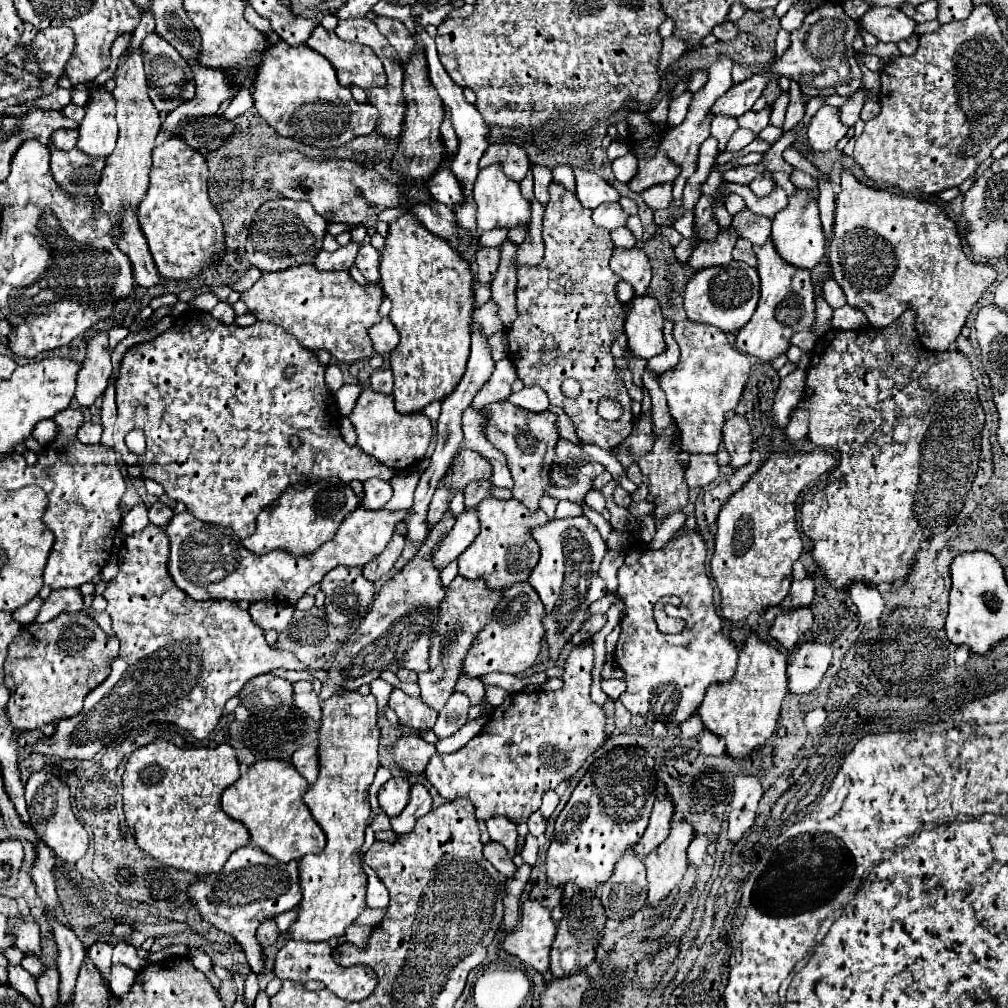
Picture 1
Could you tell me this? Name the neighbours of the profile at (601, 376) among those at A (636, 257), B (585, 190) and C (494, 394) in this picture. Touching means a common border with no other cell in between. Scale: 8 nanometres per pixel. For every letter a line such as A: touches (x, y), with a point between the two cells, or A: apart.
A: touches (611, 268)
B: touches (581, 204)
C: touches (513, 365)

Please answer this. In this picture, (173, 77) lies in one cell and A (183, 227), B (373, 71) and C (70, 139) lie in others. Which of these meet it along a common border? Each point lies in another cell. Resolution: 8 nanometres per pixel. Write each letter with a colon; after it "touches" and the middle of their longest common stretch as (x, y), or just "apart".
A: apart
B: apart
C: apart

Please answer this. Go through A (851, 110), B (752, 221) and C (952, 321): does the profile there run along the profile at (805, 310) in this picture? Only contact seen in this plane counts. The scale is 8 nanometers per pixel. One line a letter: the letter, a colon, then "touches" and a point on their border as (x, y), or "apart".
A: apart
B: touches (761, 245)
C: touches (827, 265)

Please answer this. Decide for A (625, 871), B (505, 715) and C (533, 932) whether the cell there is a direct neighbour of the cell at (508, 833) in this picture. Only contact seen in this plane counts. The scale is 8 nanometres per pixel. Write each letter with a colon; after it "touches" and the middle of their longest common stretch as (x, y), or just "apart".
A: apart
B: touches (503, 817)
C: apart

